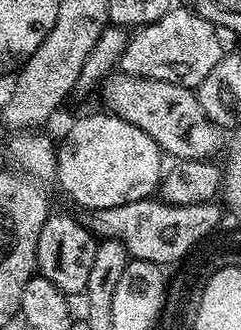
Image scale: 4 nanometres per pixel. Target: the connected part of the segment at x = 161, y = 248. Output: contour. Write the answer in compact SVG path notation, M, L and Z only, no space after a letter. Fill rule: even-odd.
M147 198L128 202L124 206L91 208L85 213L84 223L95 237L118 240L125 245L133 259L147 260L159 266L173 265L187 256L201 240L209 237L222 220L217 203L176 206L161 198Z

